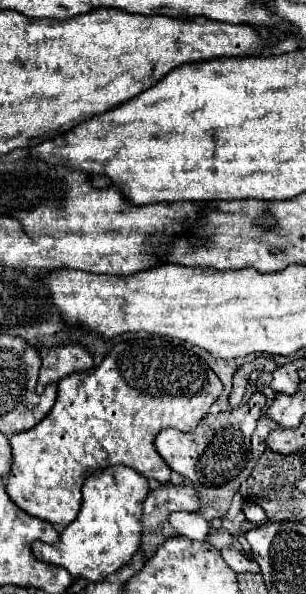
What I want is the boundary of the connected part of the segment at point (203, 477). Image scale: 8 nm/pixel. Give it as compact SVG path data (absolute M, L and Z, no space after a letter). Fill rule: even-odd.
M257 391L243 407L203 417L199 427L191 433L163 429L155 439L155 447L173 471L189 479L193 485L213 485L215 489L217 485L225 485L225 481L245 481L247 475L241 473L251 459L251 433L257 427L263 407L265 395Z

